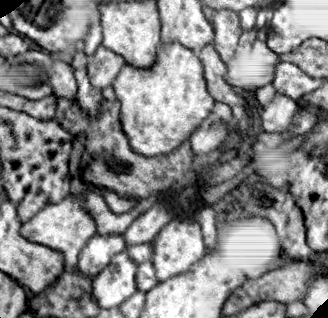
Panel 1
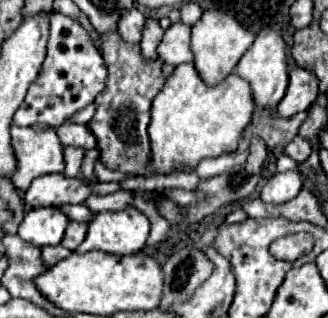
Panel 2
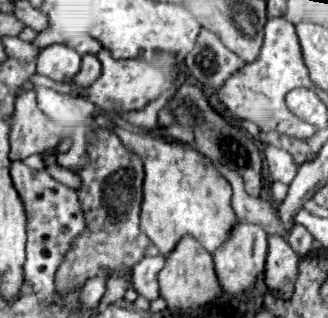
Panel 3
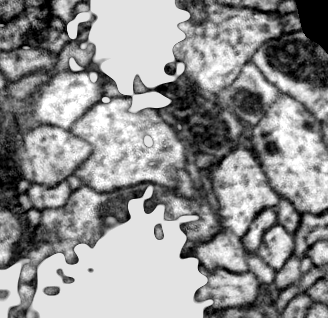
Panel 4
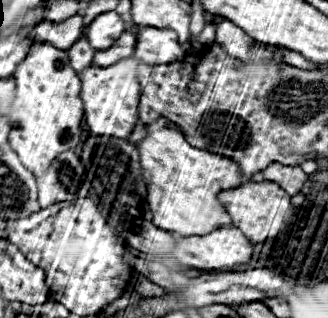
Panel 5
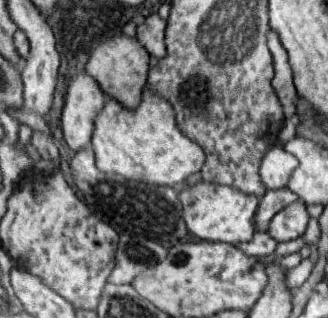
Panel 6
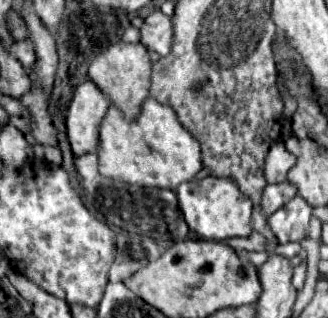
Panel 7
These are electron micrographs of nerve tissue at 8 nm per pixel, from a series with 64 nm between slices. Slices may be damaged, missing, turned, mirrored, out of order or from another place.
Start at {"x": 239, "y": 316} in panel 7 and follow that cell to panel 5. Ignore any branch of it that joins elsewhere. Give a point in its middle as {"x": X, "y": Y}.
{"x": 4, "y": 90}

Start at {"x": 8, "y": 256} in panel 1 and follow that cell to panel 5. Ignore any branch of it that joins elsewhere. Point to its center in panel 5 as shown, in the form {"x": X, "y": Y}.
{"x": 272, "y": 15}

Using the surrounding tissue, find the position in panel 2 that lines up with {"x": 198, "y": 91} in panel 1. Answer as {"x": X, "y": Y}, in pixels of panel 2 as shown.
{"x": 233, "y": 127}

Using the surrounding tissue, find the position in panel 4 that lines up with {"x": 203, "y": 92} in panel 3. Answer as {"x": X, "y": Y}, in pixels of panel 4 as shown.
{"x": 223, "y": 109}

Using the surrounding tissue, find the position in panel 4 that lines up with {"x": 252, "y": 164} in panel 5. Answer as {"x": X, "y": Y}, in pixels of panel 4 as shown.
{"x": 83, "y": 194}

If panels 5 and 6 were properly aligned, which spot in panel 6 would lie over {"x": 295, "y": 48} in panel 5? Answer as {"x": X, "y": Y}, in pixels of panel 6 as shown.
{"x": 281, "y": 34}

